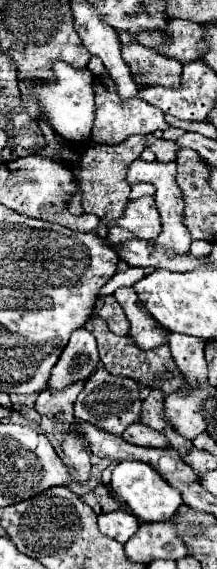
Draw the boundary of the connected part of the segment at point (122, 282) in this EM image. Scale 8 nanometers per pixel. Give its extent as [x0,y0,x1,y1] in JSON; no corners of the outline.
[102,269,146,297]

